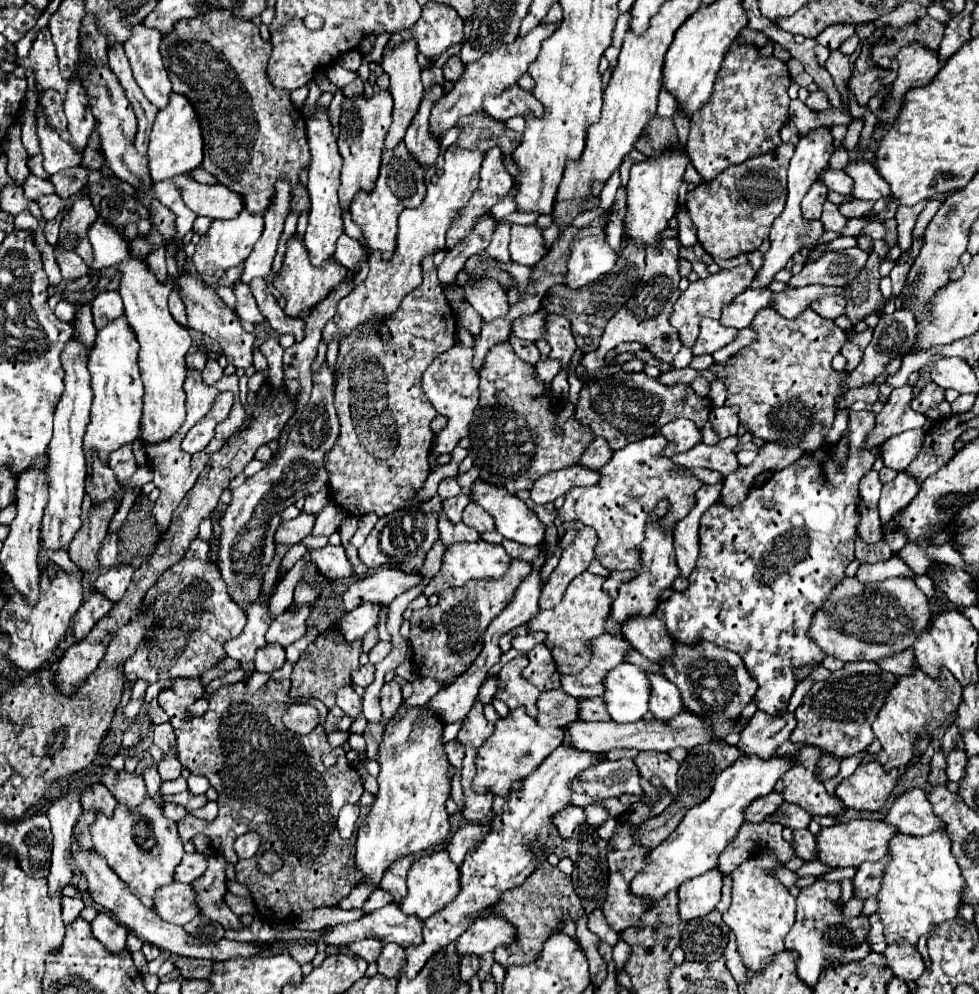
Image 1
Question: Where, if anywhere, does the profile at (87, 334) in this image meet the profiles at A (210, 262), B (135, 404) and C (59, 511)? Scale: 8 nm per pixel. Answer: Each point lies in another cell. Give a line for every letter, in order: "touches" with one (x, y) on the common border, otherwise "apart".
A: apart
B: touches (94, 342)
C: touches (79, 341)

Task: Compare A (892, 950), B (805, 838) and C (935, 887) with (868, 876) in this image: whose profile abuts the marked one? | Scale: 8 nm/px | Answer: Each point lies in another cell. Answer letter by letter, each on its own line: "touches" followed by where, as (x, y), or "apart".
A: apart
B: apart
C: touches (882, 874)

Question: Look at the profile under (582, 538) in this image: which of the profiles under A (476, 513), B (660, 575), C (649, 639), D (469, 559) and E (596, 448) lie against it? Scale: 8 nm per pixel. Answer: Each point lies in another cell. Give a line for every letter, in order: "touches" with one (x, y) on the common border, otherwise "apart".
A: apart
B: apart
C: apart
D: apart
E: apart

